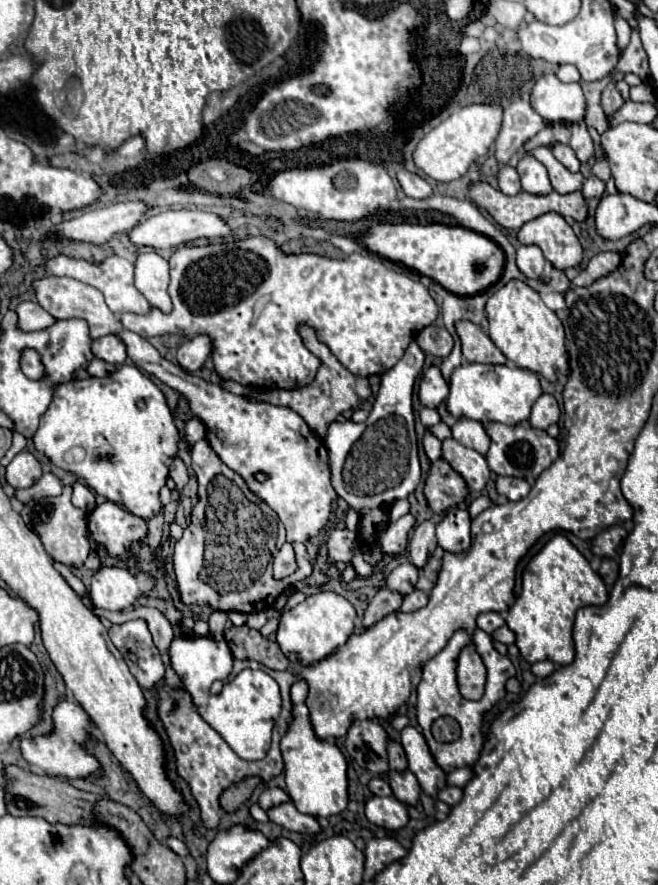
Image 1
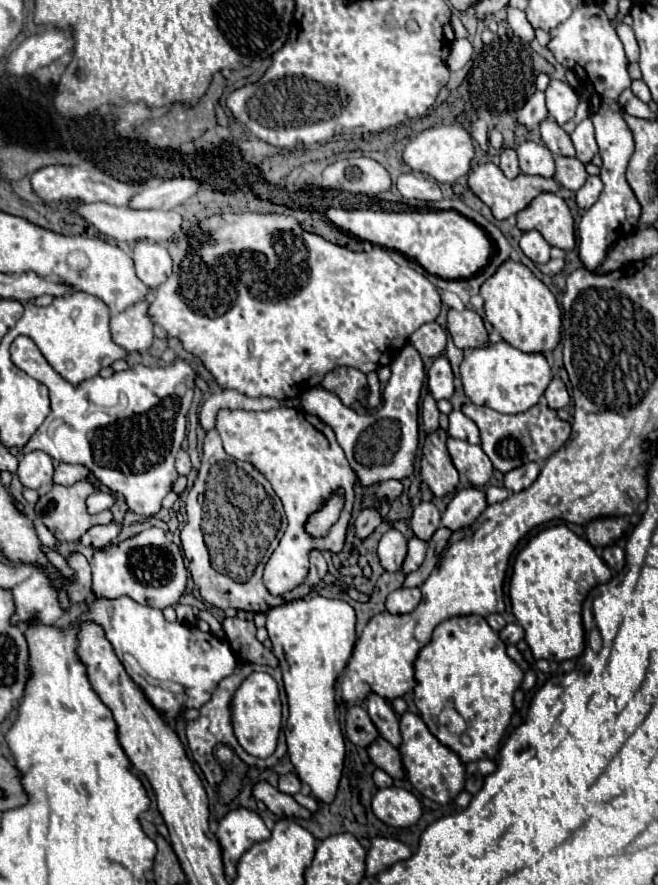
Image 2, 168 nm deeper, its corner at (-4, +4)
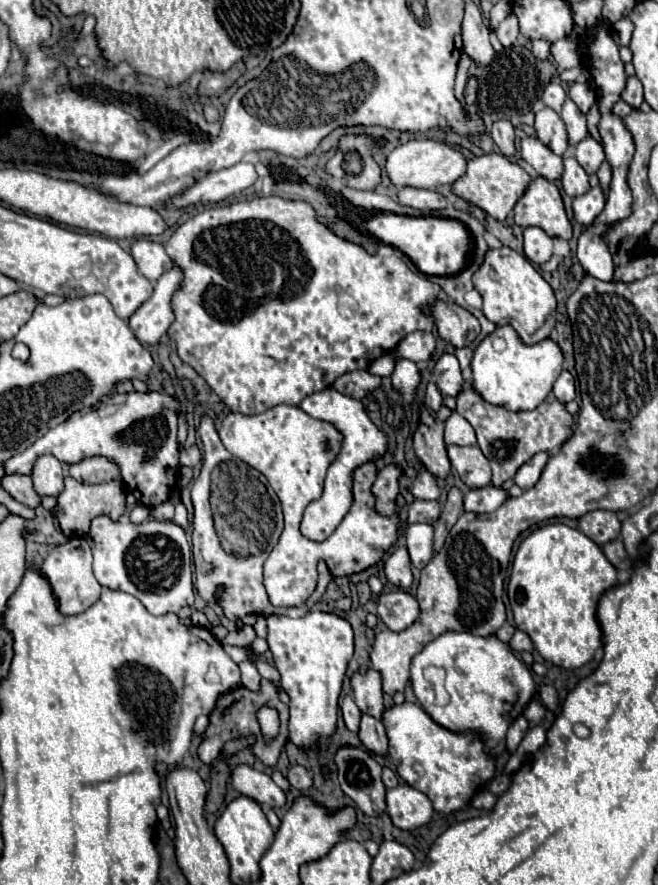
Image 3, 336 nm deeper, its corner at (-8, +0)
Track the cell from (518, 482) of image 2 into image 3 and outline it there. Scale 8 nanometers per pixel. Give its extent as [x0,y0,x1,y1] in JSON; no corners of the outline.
[513,453,547,489]

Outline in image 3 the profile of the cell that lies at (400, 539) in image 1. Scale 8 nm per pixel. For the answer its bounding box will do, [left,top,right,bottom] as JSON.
[385,547,413,589]

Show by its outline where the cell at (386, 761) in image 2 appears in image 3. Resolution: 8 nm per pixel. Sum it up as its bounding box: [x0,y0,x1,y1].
[357,713,389,755]

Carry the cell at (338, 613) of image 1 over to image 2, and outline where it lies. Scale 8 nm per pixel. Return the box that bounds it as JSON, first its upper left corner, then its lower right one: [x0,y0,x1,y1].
[265,595,355,803]

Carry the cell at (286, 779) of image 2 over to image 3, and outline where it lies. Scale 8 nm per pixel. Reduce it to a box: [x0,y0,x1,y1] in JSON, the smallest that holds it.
[287,765,313,791]

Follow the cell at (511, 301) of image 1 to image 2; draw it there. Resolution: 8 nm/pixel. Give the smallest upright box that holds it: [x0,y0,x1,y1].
[481,259,561,353]

